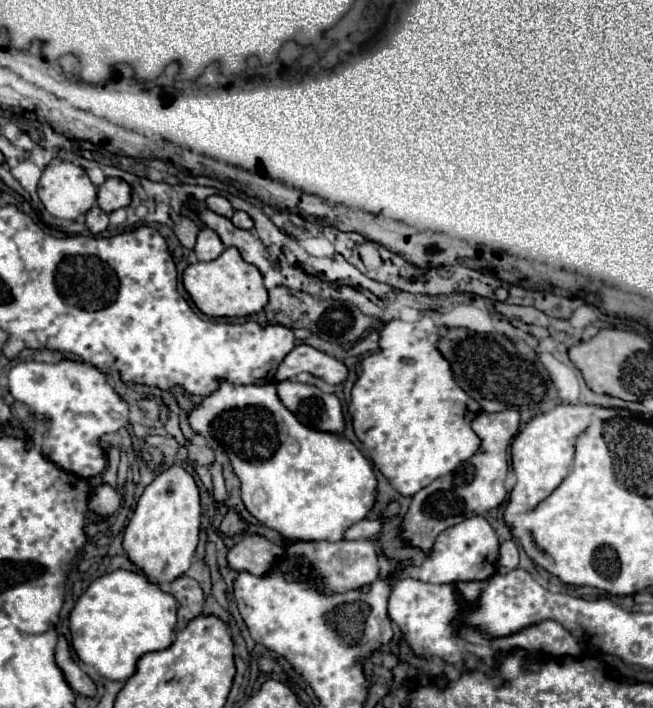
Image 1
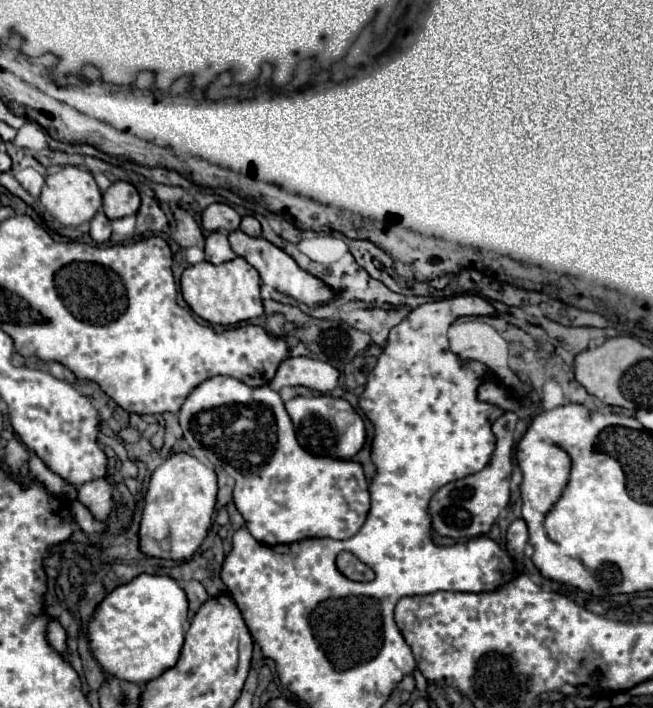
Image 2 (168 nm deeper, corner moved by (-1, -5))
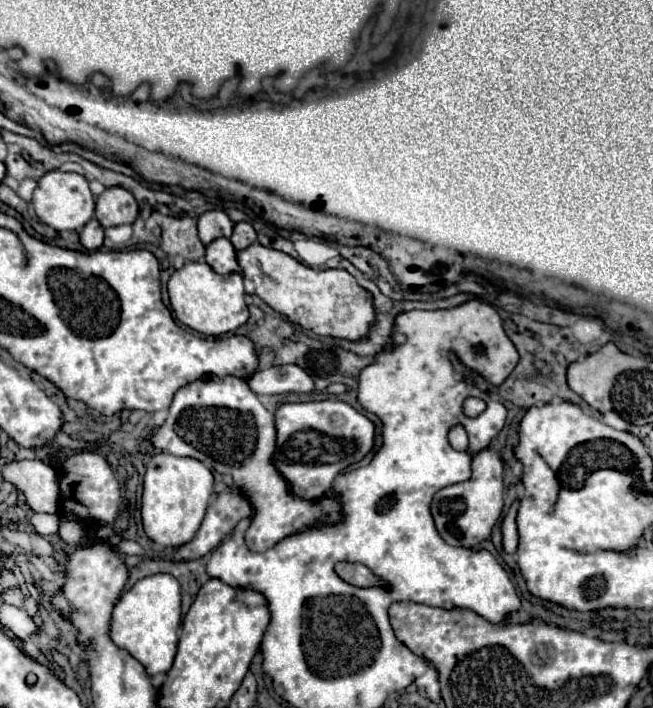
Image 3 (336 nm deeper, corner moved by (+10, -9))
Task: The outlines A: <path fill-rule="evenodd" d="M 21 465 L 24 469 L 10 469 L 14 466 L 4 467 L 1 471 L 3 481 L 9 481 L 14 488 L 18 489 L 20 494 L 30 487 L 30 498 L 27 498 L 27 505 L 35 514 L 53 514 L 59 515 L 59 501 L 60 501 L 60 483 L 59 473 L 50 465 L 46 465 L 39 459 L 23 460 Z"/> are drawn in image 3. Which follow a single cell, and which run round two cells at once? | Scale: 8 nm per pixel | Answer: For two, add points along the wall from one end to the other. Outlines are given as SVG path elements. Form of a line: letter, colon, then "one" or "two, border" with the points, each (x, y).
A: one

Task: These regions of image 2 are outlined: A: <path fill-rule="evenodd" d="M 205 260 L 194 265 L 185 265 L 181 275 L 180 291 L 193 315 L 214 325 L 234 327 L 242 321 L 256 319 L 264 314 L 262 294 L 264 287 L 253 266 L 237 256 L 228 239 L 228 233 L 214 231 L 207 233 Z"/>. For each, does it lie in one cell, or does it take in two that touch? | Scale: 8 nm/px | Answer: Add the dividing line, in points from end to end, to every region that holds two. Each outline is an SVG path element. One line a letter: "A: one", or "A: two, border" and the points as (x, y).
A: two, border (237, 257), (219, 263), (205, 260)

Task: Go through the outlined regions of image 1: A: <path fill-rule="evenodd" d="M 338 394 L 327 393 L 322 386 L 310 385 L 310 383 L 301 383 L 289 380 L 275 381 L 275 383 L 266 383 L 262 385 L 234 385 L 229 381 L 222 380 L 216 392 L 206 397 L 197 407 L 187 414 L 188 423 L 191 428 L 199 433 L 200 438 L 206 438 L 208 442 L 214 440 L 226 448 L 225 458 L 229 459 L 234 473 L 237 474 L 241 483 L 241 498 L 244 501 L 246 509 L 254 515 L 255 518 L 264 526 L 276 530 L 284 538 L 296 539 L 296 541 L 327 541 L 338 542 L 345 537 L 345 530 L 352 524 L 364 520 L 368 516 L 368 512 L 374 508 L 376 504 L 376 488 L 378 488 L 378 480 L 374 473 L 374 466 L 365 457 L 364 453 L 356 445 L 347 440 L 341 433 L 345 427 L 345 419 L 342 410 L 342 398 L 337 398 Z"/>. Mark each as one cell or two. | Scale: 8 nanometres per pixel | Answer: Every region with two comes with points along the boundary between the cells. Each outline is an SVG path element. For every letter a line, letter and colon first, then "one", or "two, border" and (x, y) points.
A: two, border (274, 383), (277, 397), (302, 423), (318, 430), (333, 431), (340, 434)

